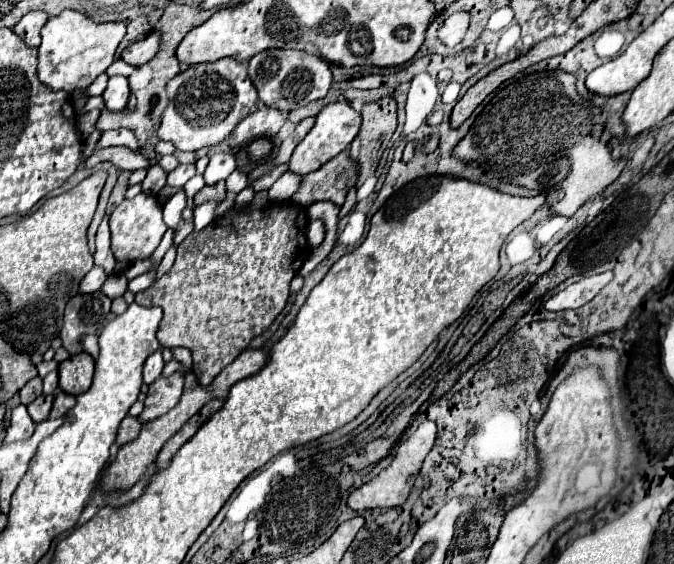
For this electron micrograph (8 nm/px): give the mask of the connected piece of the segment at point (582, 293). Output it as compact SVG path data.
M604 271L604 273L598 273L598 275L588 275L584 279L580 279L578 283L572 283L568 285L566 289L558 291L556 295L552 295L548 301L546 301L546 309L548 311L564 311L564 309L578 309L582 307L584 303L588 303L590 299L596 297L596 293L608 285L612 281L614 273L612 271Z

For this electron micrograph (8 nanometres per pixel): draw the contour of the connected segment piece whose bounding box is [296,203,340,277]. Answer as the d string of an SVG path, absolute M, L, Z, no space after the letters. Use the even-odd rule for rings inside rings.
M314 203L314 205L310 205L306 211L308 211L308 215L310 215L310 221L314 221L314 219L324 221L326 237L324 237L322 245L320 245L318 249L314 249L312 259L308 259L308 261L300 267L300 271L296 273L296 275L300 275L300 277L306 277L310 271L314 271L314 267L316 267L316 265L330 253L330 249L334 247L334 243L336 243L336 225L338 225L338 211L340 211L340 207L336 207L334 203Z

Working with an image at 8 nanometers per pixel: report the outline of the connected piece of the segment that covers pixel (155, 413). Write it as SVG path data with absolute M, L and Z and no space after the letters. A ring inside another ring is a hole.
M172 373L170 377L160 375L158 381L150 383L150 387L143 383L140 391L146 394L146 399L144 399L144 409L138 415L138 421L146 423L146 421L156 419L156 417L164 415L166 411L170 411L182 395L182 385L184 385L182 373Z

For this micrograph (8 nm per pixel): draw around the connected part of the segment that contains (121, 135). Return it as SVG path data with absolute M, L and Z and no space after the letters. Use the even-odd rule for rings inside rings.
M120 129L120 131L104 131L100 141L96 143L96 151L98 149L104 149L108 145L124 145L128 149L136 149L138 143L136 143L136 137L132 131L128 129Z

